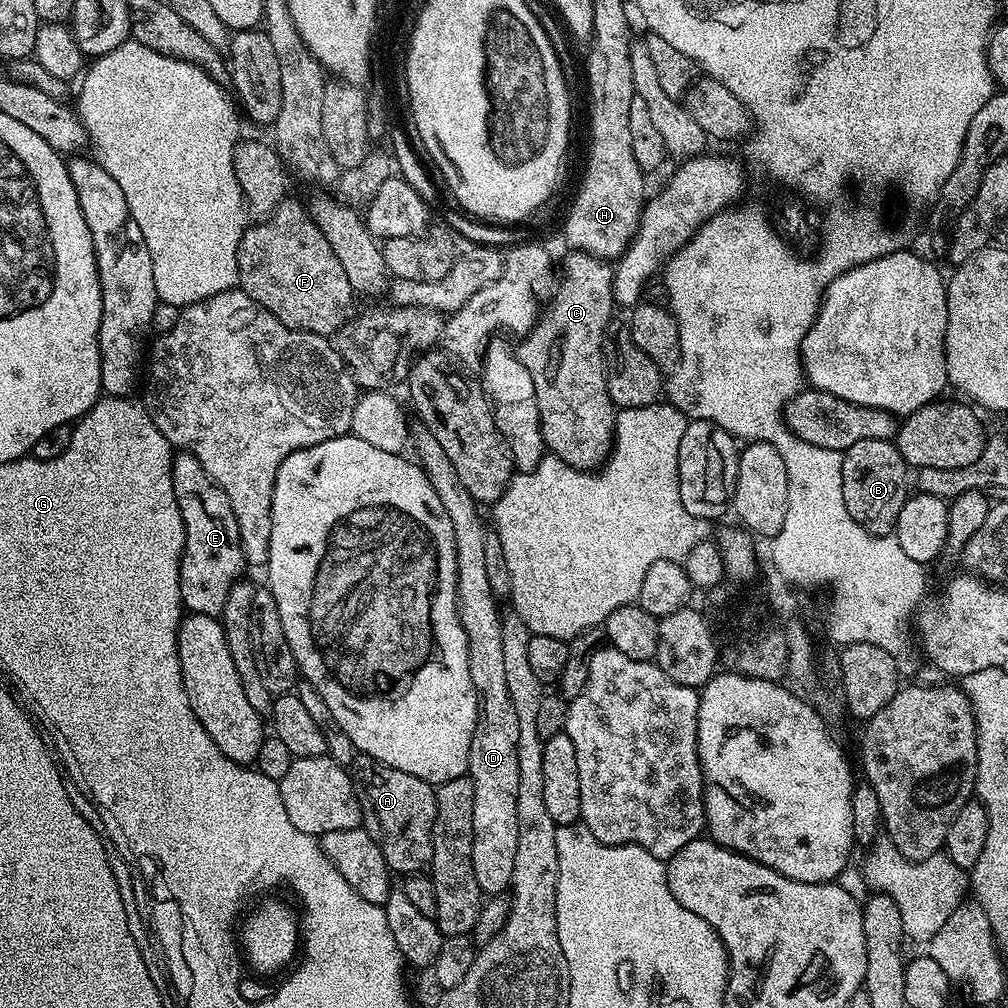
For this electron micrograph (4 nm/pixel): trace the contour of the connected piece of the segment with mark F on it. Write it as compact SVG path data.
M285 198L274 209L267 220L261 220L245 228L242 242L238 244L239 287L254 302L266 306L278 322L288 328L303 332L319 332L329 338L335 337L337 330L349 319L348 307L352 304L354 293L346 278L346 270L342 270L342 262L338 262L338 254L330 250L330 242L322 234L319 225L312 220L309 209L303 208L296 200Z

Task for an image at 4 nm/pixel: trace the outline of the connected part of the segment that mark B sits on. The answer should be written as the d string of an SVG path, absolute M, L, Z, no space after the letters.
M863 440L854 442L844 451L842 462L842 498L846 510L850 510L850 518L858 522L872 536L893 535L898 518L898 510L902 510L905 500L910 495L910 469L904 463L902 454L896 449L892 440Z

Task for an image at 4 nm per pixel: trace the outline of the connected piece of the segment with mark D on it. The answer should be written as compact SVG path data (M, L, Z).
M423 426L413 427L410 432L410 444L416 447L415 459L423 468L426 478L430 478L430 486L434 486L434 494L446 506L446 514L450 514L450 522L454 526L456 557L458 558L458 590L456 600L459 602L458 614L462 628L466 630L468 653L470 654L470 680L474 682L476 700L480 703L480 717L476 719L474 738L470 742L470 758L467 775L474 782L474 878L478 878L478 886L485 897L503 896L512 887L514 878L514 854L518 854L518 713L514 710L514 698L510 698L510 686L506 686L506 669L502 654L502 611L496 606L498 597L490 590L490 577L486 575L486 538L488 532L484 528L484 520L480 517L481 509L477 501L458 482L458 474L454 474L454 466L450 466L450 458L446 458L446 450Z

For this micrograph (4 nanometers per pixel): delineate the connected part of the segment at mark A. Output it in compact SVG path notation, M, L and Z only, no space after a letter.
M363 754L351 763L350 775L360 799L362 827L381 848L389 869L396 874L431 869L436 788L422 778L414 778L414 774L406 774L406 770L394 770L394 766Z

